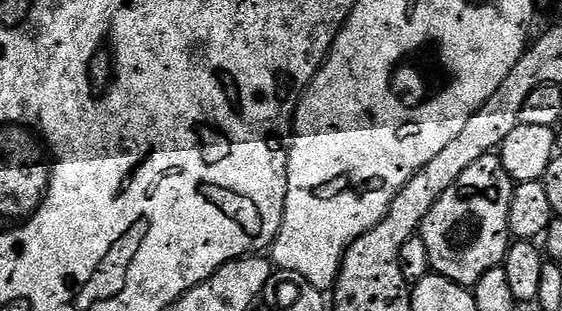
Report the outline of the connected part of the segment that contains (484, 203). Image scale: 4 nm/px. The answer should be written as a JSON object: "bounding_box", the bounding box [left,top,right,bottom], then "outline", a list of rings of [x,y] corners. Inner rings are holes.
{"bounding_box":[418,153,513,289],"outline":[[[493,153],[482,157],[482,161],[474,161],[474,165],[438,197],[418,232],[418,238],[426,241],[426,253],[430,253],[435,274],[472,289],[490,269],[503,264],[510,246],[508,226],[513,190],[510,173],[506,173],[499,154]]]}

